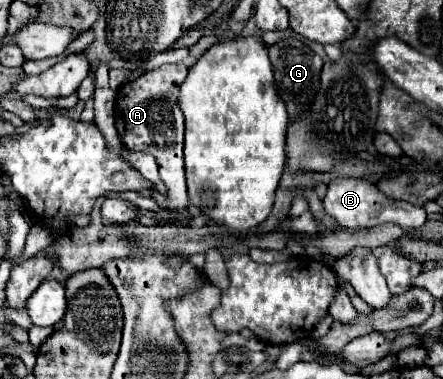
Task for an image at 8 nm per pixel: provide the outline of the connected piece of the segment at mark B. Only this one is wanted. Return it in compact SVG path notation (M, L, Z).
M349 176L333 178L327 186L327 194L323 198L323 208L341 228L355 230L355 228L371 228L371 226L383 224L383 222L393 222L403 228L407 238L423 240L419 236L419 230L425 226L425 220L427 220L425 210L411 202L387 198L373 182L369 182L365 178L349 178Z

